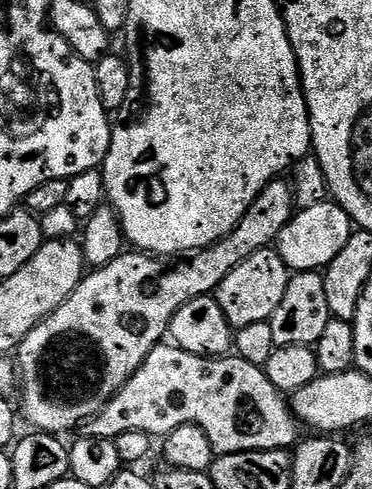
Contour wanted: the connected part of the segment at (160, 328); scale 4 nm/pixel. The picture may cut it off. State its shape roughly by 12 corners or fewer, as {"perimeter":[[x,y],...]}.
{"perimeter":[[275,179],[215,245],[123,251],[22,340],[30,427],[114,398],[189,301],[293,219]]}

